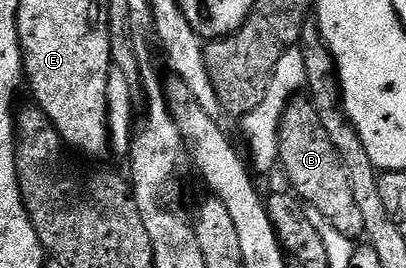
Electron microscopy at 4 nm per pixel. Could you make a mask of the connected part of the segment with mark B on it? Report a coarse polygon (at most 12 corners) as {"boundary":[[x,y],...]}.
{"boundary":[[309,99],[290,102],[277,160],[289,188],[351,239],[364,234],[340,155]]}

